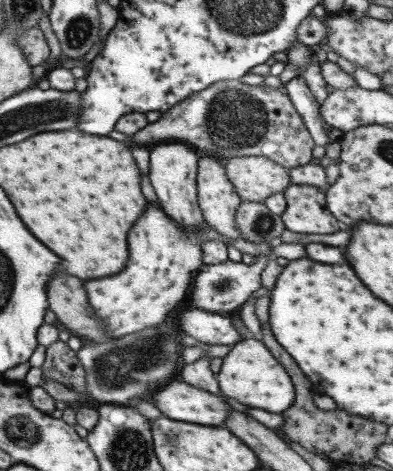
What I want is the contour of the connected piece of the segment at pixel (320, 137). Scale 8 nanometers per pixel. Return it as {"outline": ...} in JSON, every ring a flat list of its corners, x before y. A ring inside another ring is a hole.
{"outline":[[301,76,292,77,282,87,296,112,300,115,304,126,310,133,314,145,325,146,328,143,329,127,321,119,319,103,314,101,312,93]]}

